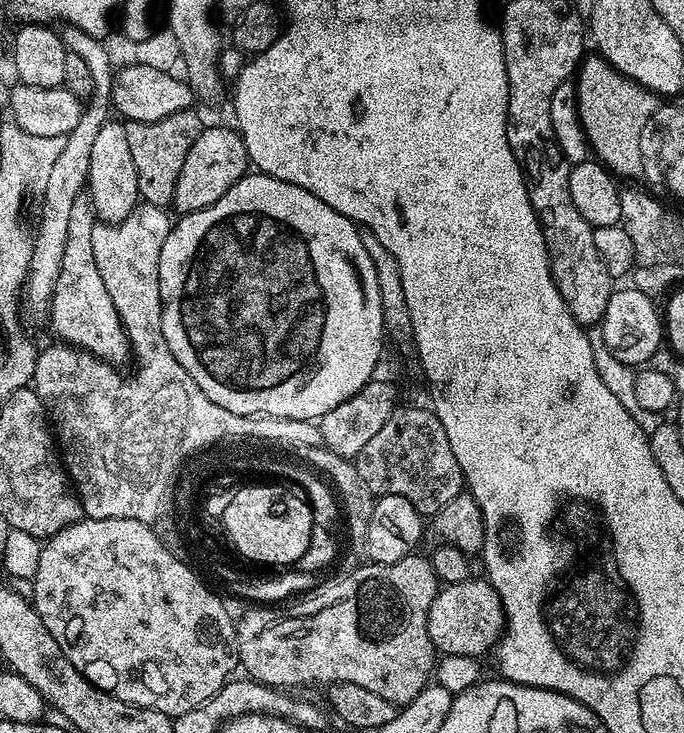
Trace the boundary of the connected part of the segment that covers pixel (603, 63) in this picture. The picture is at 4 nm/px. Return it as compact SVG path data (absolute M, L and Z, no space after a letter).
M599 54L589 55L583 61L583 72L584 76L577 75L574 83L578 94L580 121L589 149L609 172L620 178L625 176L628 182L636 182L639 176L645 175L642 162L642 130L648 128L650 118L656 112L657 93L642 87L629 76L623 76L609 60Z

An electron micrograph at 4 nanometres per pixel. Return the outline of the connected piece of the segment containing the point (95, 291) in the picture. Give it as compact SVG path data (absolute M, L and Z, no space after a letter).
M80 195L70 209L66 250L62 253L62 268L58 270L58 280L46 320L52 323L52 332L57 341L81 348L106 364L121 366L130 360L128 335L118 318L118 312L114 310L110 294L106 294L102 274L98 274L98 264L94 262L94 242L90 242L90 234L97 223L92 201L87 195Z

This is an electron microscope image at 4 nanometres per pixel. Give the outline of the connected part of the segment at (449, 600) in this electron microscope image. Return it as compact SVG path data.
M476 579L446 584L437 591L428 615L428 637L432 639L437 653L483 658L495 649L504 635L504 607L498 594L487 579Z

